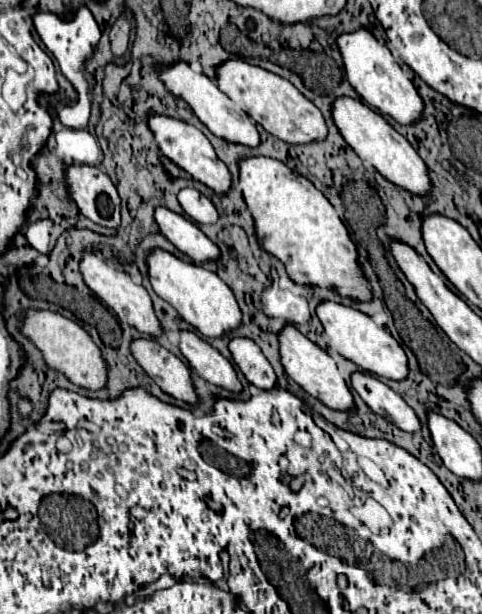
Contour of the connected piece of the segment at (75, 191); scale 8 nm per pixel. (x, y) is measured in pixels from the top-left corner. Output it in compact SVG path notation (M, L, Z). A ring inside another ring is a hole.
M73 165L67 169L65 181L71 191L73 201L77 203L79 211L85 217L89 217L91 221L95 221L103 227L119 229L119 225L121 225L121 197L119 197L115 183L109 179L109 175L103 167ZM99 195L107 195L111 199L111 203L109 203L111 209L109 209L107 217L103 217L99 213L99 207L97 207Z

